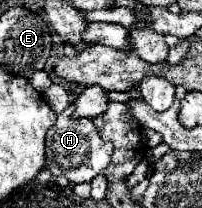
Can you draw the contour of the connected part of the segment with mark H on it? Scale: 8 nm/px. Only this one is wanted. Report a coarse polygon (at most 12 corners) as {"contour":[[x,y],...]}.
{"contour":[[57,115],[47,169],[85,183],[111,161],[93,121]]}

